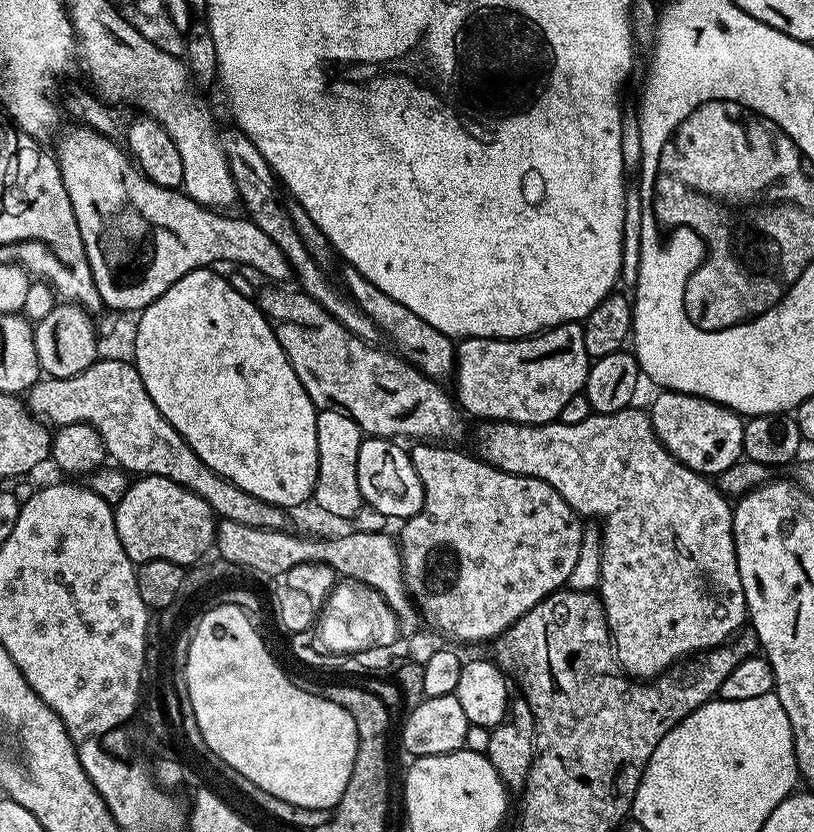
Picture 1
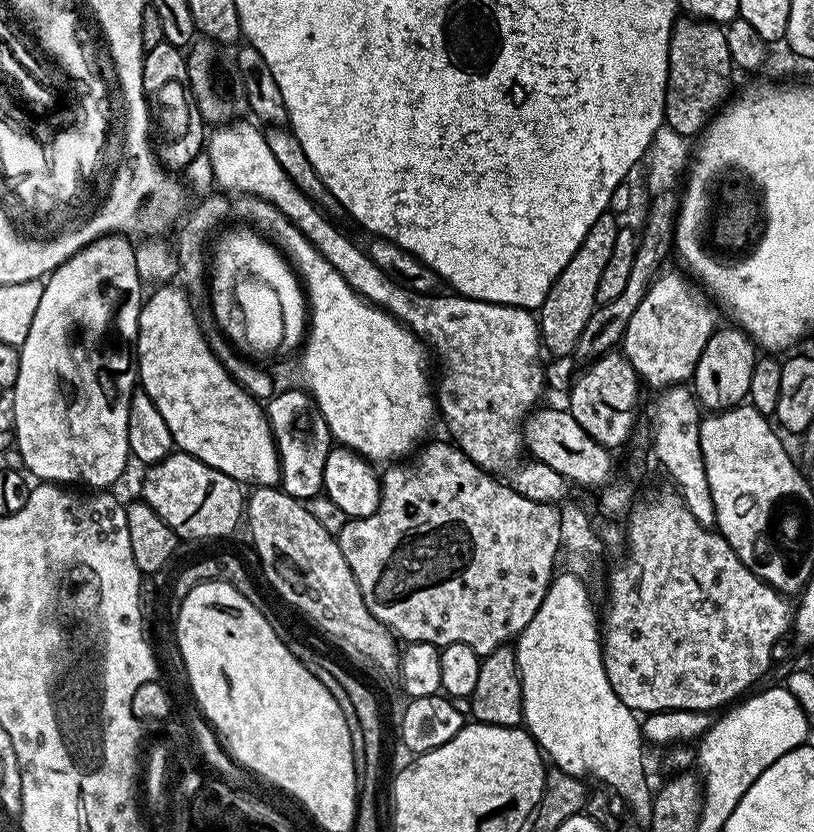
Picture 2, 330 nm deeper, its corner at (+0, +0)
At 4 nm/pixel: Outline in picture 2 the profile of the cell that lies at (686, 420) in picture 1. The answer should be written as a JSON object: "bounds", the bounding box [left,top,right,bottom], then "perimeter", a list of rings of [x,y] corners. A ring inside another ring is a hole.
{"bounds":[690,326,758,412],"perimeter":[[[739,326],[731,327],[721,327],[713,332],[698,358],[696,369],[690,379],[696,399],[705,409],[708,407],[712,412],[735,408],[737,404],[743,404],[748,400],[750,374],[754,374],[754,366],[758,359],[757,345],[752,343],[748,333]]]}

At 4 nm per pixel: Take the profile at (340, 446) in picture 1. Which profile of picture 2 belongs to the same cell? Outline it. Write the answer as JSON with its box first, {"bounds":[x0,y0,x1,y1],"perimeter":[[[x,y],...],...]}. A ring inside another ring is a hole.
{"bounds":[270,400,334,502],"perimeter":[[[300,400],[298,406],[276,411],[270,417],[270,423],[272,437],[277,440],[276,451],[280,453],[279,487],[301,502],[321,495],[324,491],[323,470],[328,452],[334,447],[332,431],[328,428],[326,418],[319,410],[309,411]]]}

